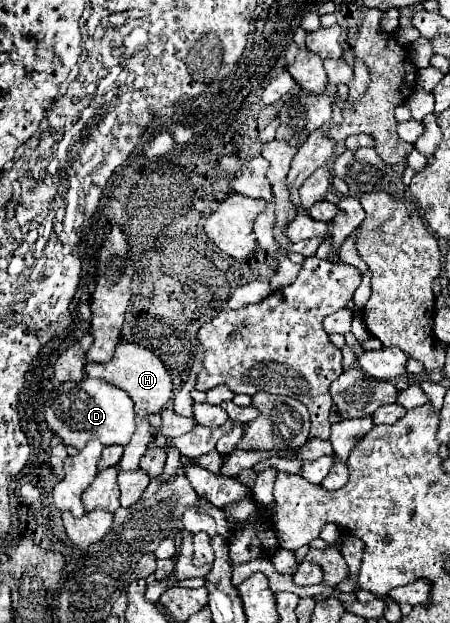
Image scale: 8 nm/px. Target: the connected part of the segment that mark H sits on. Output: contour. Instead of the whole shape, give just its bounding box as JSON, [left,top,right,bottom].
[84,343,173,421]

